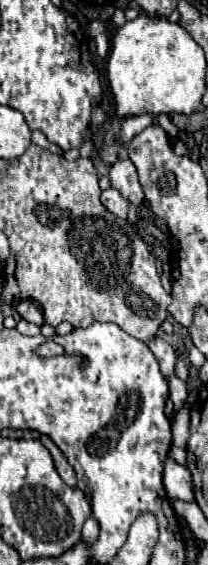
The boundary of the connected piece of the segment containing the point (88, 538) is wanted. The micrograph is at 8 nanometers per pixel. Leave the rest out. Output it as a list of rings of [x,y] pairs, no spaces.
[[[91,515],[91,517],[85,521],[85,525],[83,525],[83,539],[81,539],[81,541],[83,541],[85,545],[95,543],[97,535],[99,535],[99,521]]]

